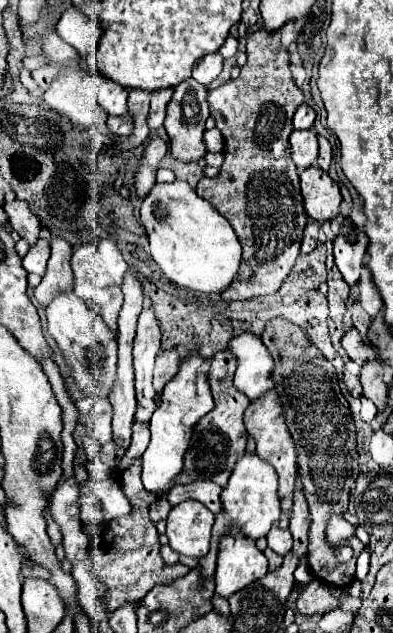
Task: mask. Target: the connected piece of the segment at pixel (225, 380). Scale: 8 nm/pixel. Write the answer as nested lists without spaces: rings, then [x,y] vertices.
[[[220,351],[210,359],[208,383],[212,389],[214,409],[204,419],[198,421],[192,441],[190,441],[190,449],[184,457],[184,469],[180,477],[176,477],[176,483],[192,483],[198,479],[206,479],[224,487],[228,483],[228,477],[232,475],[234,463],[238,461],[238,457],[244,455],[246,427],[244,427],[242,417],[250,401],[244,395],[240,395],[240,391],[232,385],[234,371],[236,371],[236,357],[232,357],[230,351]]]

